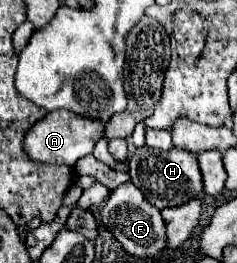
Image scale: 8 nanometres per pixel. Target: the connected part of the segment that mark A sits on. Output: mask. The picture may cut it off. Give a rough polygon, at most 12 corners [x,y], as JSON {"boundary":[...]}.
{"boundary":[[50,111],[24,139],[38,163],[74,165],[104,125]]}

